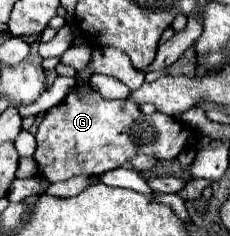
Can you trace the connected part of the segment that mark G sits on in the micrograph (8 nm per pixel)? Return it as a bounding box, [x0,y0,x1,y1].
[34,86,198,182]

